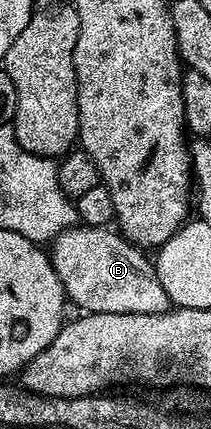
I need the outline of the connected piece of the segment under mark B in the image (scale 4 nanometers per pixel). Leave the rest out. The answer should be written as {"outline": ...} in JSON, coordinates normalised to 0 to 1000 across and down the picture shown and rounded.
{"outline":[[[313,529],[242,562],[223,585],[322,704],[403,730],[716,730],[806,723],[744,625],[682,583],[635,576],[588,548],[517,529]]]}

